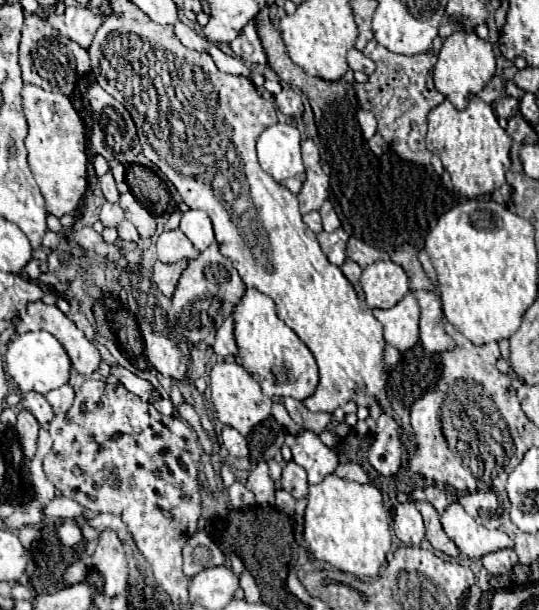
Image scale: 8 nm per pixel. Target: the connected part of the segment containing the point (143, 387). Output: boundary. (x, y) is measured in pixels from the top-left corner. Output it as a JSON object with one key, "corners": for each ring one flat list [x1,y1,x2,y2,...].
{"corners":[[111,363,109,367,111,367,111,375,117,377,119,383,121,383,127,391,139,395,143,401,155,401,155,399,157,399,157,391,153,389,153,385,151,385,149,381,133,375,131,371,123,369,123,367,117,365,117,363]]}

